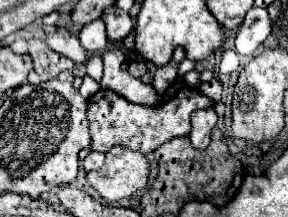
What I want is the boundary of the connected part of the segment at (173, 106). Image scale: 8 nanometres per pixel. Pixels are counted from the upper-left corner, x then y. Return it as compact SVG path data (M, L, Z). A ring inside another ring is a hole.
M190 86L180 88L172 98L168 98L166 102L154 108L132 104L124 96L112 90L98 90L94 96L88 98L88 122L92 134L90 150L108 152L112 146L126 146L140 154L150 154L170 138L188 136L190 114L202 108L214 108L214 102L208 96L204 96L200 90Z

